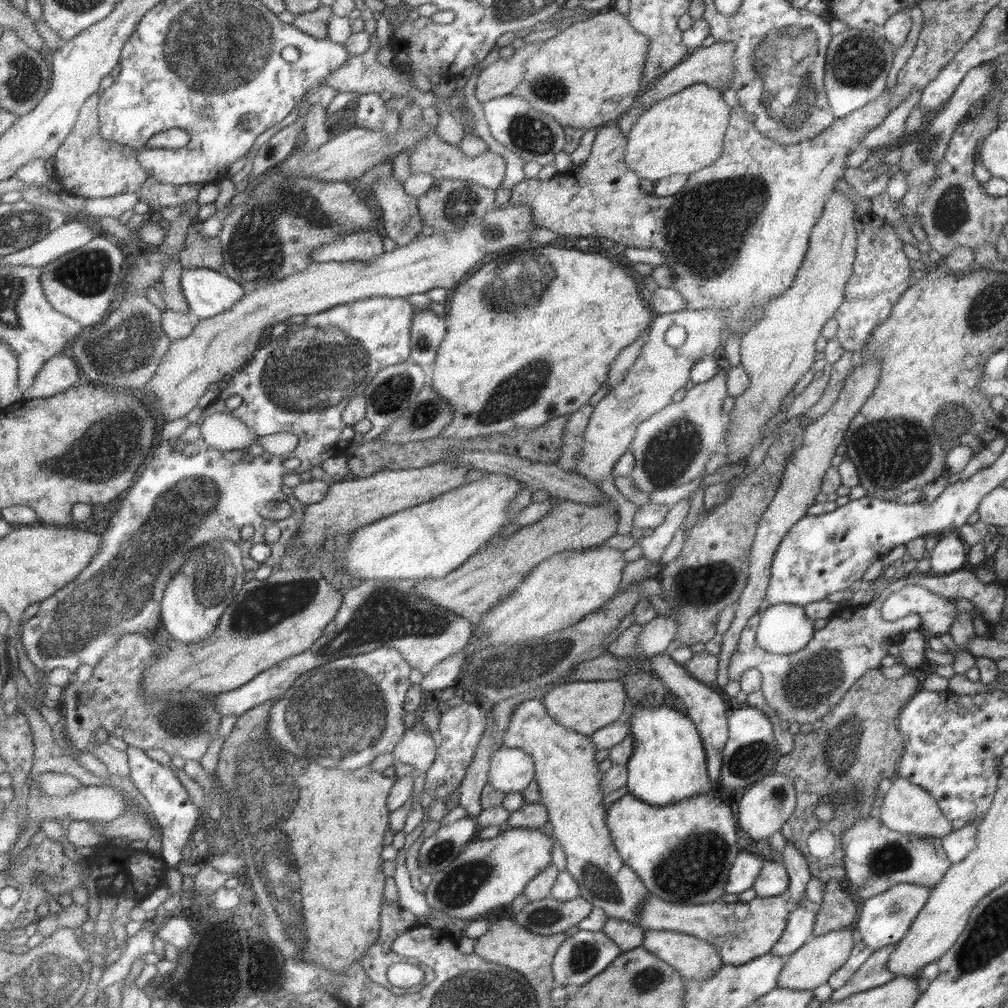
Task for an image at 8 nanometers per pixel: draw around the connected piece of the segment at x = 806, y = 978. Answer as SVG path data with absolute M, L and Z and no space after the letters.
M839 929L825 935L812 936L806 944L800 946L793 954L788 955L776 978L777 988L789 990L813 990L828 981L829 975L835 972L846 960L855 942L849 930Z

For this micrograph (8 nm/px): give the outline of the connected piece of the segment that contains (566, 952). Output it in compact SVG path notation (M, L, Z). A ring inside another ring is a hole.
M577 930L575 934L567 936L555 951L551 963L553 986L578 987L586 983L591 977L598 975L608 964L611 964L621 950L602 932Z

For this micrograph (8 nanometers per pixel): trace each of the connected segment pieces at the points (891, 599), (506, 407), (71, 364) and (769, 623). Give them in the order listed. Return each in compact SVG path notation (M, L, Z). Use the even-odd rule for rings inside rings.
M918 584L904 586L896 590L882 602L880 613L888 621L897 620L903 615L919 615L918 631L928 637L947 634L951 623L958 617L956 599L936 595Z
M551 243L549 246L531 248L531 250L513 250L503 258L495 258L495 255L489 257L456 286L451 298L445 303L446 336L442 340L435 362L432 364L431 388L451 408L451 423L437 437L467 440L485 435L505 434L505 432L514 431L515 428L537 428L546 423L547 420L575 413L577 409L582 408L588 402L589 398L597 392L601 383L606 380L606 372L615 355L639 337L640 332L650 324L655 315L653 309L650 309L647 300L639 292L642 284L637 282L637 274L631 272L621 262L611 259L611 256L612 252L605 253L599 249L591 248L586 252L582 252L574 246L556 248ZM511 270L519 270L517 280L515 280L515 276L513 278L507 276L507 272L511 274ZM503 294L507 296L507 302L499 300Z
M68 352L50 358L34 386L24 392L24 399L50 398L67 391L79 380L79 369L78 360Z
M768 606L759 616L754 640L765 652L790 655L813 636L813 621L805 616L803 606Z

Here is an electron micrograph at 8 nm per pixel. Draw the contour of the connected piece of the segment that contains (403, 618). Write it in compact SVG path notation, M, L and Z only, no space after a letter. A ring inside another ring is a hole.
M373 579L347 588L342 607L335 618L336 629L332 633L319 638L307 652L261 672L241 688L218 695L218 712L222 712L222 716L240 717L268 700L284 696L307 671L341 658L374 651L377 647L394 648L401 652L411 669L426 675L437 663L465 647L471 641L475 628L462 616L455 616L454 612L437 604L424 602L422 596L414 592L414 581Z

